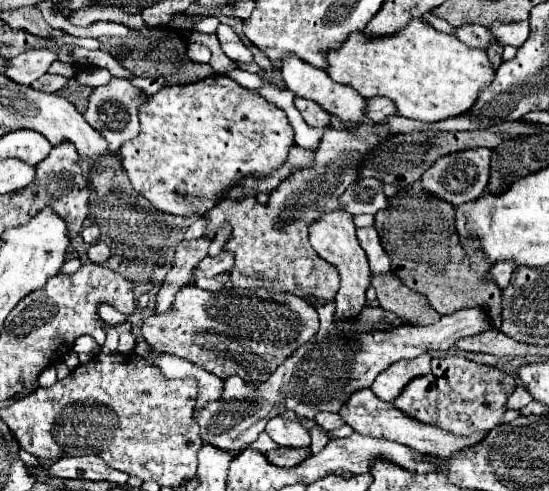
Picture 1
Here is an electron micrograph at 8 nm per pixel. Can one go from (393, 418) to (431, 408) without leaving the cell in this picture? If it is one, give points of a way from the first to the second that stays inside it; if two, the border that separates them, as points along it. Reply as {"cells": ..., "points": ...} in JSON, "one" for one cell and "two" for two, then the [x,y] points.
{"cells":"two","points":[[393,403],[398,410],[403,410],[408,416],[420,422],[439,426],[448,432],[452,432],[452,434],[472,435],[481,431],[487,432]]}

